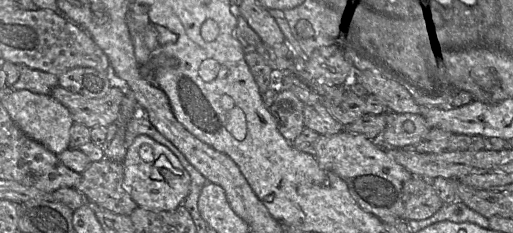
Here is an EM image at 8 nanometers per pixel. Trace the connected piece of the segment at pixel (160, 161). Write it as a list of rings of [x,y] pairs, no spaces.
[[[147,135],[137,136],[122,161],[123,187],[135,203],[152,211],[173,210],[189,193],[190,177],[178,158],[164,145]]]

